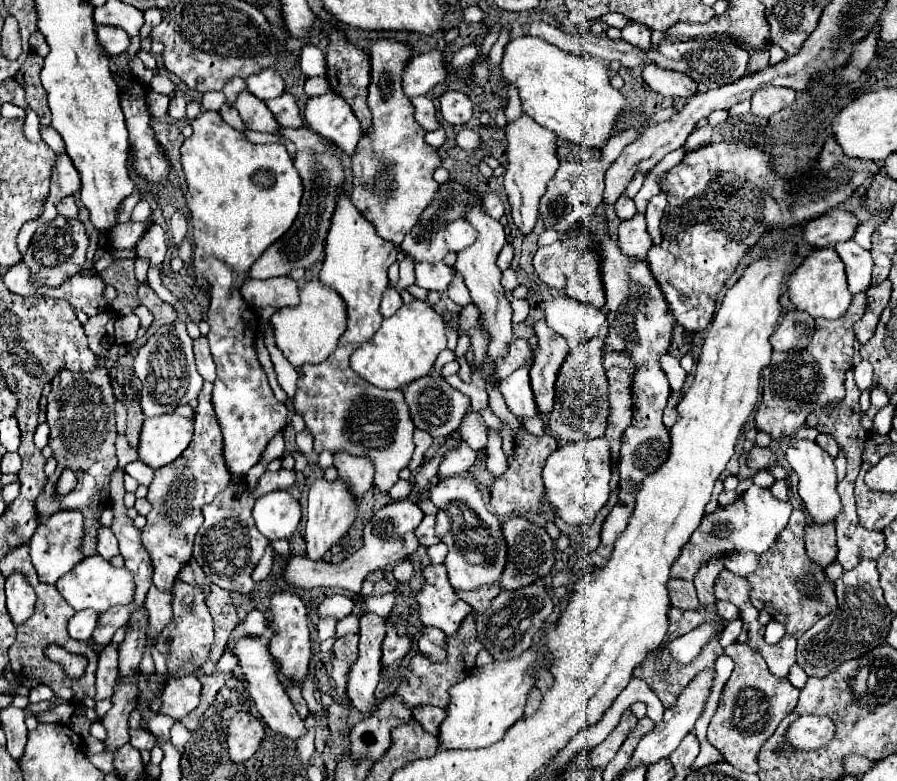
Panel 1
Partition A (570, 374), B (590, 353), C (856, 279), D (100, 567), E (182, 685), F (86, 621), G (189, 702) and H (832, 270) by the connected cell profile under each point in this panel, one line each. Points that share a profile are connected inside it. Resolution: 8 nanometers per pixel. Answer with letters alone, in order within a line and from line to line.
A B
C
D
E G
F
H

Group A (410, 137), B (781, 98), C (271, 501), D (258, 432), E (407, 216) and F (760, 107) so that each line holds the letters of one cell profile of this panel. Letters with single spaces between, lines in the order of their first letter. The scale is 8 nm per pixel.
A E
B F
C
D

